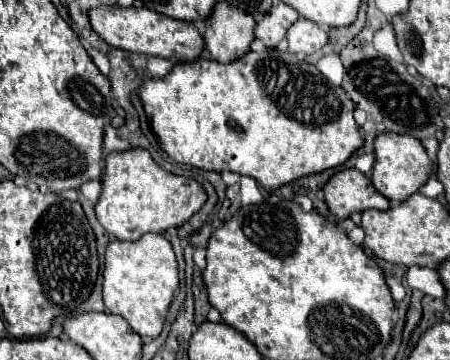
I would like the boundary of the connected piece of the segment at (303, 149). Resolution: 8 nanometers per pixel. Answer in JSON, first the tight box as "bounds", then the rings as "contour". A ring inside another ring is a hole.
{"bounds":[140,52,364,190],"contour":[[[248,52],[230,64],[204,58],[176,64],[168,76],[146,80],[140,88],[140,100],[152,118],[152,130],[162,150],[170,158],[202,170],[238,172],[258,180],[266,190],[336,168],[364,144],[360,126],[354,120],[354,102],[346,92],[340,86],[328,86],[316,66],[298,60],[290,52]]]}

